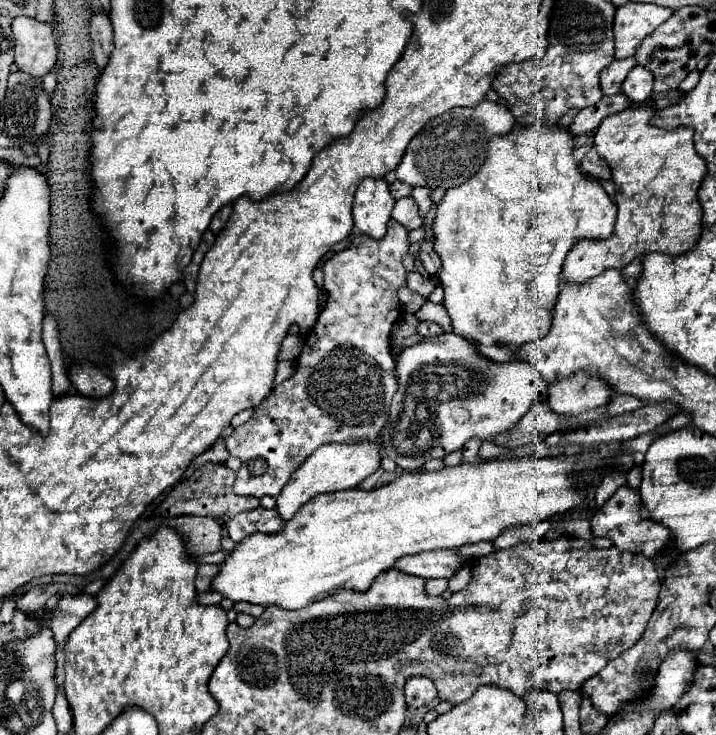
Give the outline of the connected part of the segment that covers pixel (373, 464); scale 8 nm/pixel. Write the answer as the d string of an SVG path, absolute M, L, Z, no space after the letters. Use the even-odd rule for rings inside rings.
M360 441L360 443L328 443L320 447L316 453L312 453L300 469L294 471L292 479L288 481L288 487L276 497L276 511L284 521L290 521L304 503L308 503L312 497L320 493L334 493L334 491L346 491L354 489L360 481L364 481L368 475L372 475L380 467L382 443L380 441Z

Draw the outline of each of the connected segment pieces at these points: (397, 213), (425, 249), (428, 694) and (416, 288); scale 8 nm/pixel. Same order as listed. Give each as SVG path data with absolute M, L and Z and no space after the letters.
M404 197L400 201L396 201L394 209L392 209L392 219L396 219L400 225L404 225L408 231L412 229L420 229L422 227L422 217L418 215L416 203L412 197Z
M424 241L424 243L422 243L422 249L420 249L420 261L422 261L424 269L426 269L432 277L436 277L438 271L442 269L440 257L436 255L436 251L434 251L434 247L432 247L432 241Z
M412 677L406 681L404 695L408 707L422 707L436 699L436 687L428 677Z
M408 273L408 281L406 281L406 285L414 291L414 293L418 293L418 295L422 295L422 297L428 297L432 291L434 291L434 287L436 287L436 279L426 279L426 277L422 277L420 273Z

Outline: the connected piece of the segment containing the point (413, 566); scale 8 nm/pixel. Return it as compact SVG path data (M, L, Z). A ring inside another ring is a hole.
M432 551L432 553L418 553L418 555L408 555L400 557L394 563L394 569L406 573L406 575L416 575L416 577L452 577L458 567L464 563L456 551Z

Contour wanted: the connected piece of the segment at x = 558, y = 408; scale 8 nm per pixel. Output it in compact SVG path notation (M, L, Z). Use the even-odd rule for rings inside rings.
M578 371L572 379L564 379L548 387L548 405L552 411L562 415L580 415L606 405L610 395L612 391L602 379Z

